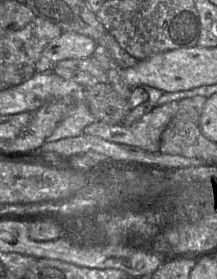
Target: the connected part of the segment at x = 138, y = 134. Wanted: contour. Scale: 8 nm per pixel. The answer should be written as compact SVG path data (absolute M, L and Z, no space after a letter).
M172 101L156 106L130 126L110 125L95 121L84 128L83 134L96 136L117 144L138 147L151 153L159 152L161 134L176 115L179 107L178 102Z

